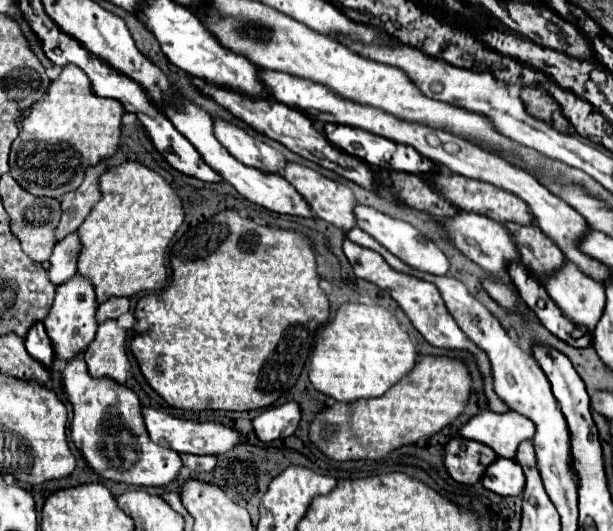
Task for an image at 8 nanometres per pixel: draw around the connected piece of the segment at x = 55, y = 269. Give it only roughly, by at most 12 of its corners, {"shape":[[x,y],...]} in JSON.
{"shape":[[76,232],[56,244],[48,278],[54,286],[76,274]]}

